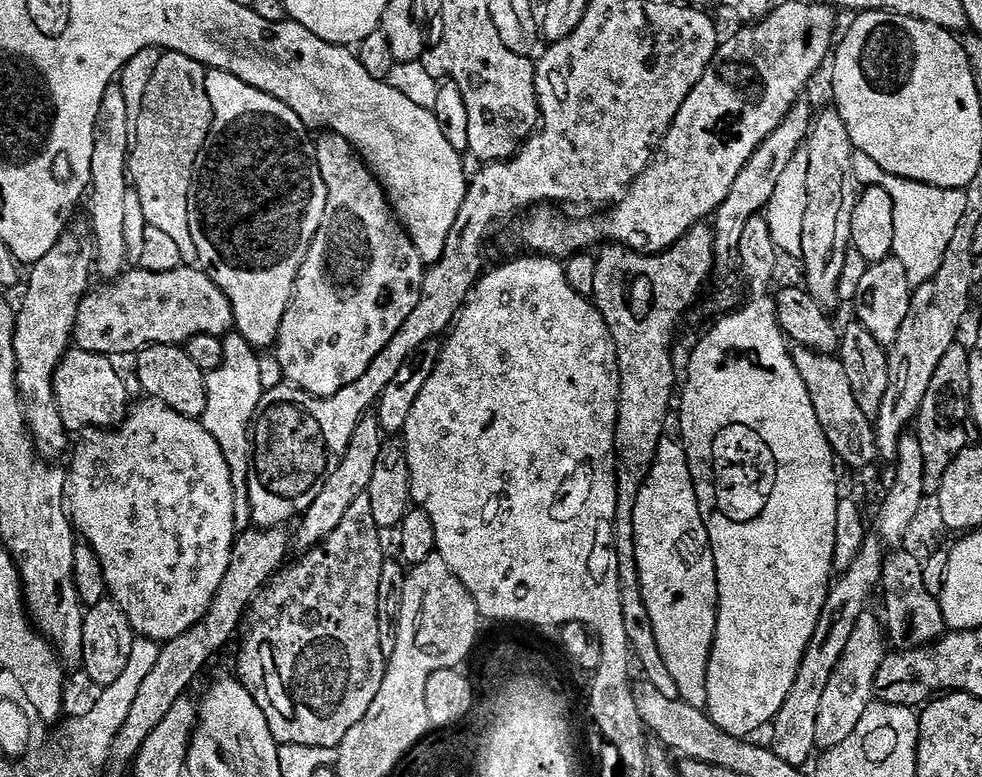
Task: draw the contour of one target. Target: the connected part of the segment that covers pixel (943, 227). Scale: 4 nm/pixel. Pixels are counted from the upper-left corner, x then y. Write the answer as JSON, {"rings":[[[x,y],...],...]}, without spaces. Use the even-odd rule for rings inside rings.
{"rings":[[[853,151],[854,174],[860,186],[875,186],[886,190],[894,202],[894,246],[892,256],[896,257],[906,268],[906,278],[912,286],[925,284],[942,266],[946,246],[950,246],[954,208],[952,212],[951,188],[935,188],[922,182],[898,178],[878,166],[870,154]]]}

